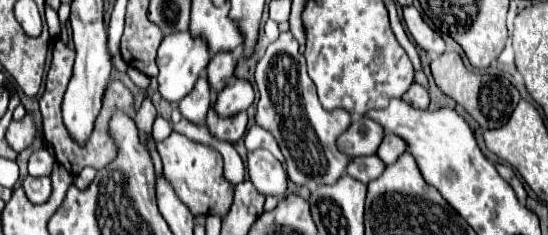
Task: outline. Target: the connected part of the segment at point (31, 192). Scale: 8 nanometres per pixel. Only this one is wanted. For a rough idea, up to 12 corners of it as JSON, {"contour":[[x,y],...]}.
{"contour":[[27,177],[23,189],[33,203],[51,195],[49,177]]}

